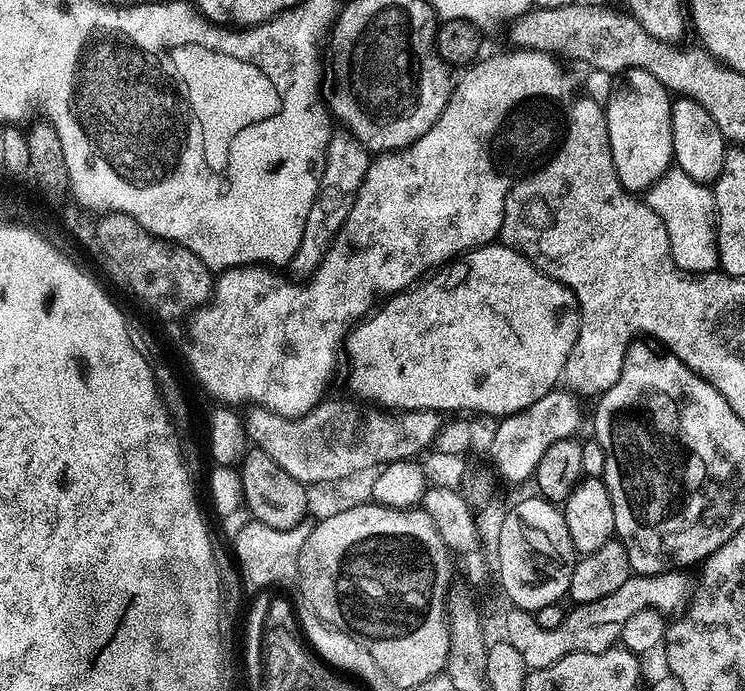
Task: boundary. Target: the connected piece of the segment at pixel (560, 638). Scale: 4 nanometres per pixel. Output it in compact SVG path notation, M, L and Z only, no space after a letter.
M680 570L659 572L656 576L633 574L629 580L622 582L619 590L614 590L614 594L598 598L598 602L576 604L573 612L572 609L565 611L564 621L562 626L558 626L558 630L542 630L533 613L527 612L524 608L509 607L509 612L504 616L502 639L510 642L510 646L515 646L522 653L529 670L554 666L554 662L566 658L566 654L605 652L619 641L622 626L626 626L626 622L630 622L634 614L646 608L655 608L656 611L665 614L671 614L676 607L679 609L690 596L690 580L688 584L684 576L687 575Z

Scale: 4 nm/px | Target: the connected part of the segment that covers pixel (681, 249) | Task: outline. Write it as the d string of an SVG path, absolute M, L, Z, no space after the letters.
M680 168L668 169L649 189L646 202L662 218L674 262L683 272L713 272L719 267L716 244L716 198L707 186L694 182Z

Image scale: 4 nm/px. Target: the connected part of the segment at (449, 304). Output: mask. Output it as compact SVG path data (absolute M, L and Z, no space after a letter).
M493 242L481 244L479 248L463 253L455 262L449 263L443 270L429 275L423 282L385 299L371 315L361 320L348 333L346 356L348 352L348 360L352 363L352 384L356 387L357 394L361 396L359 399L364 402L371 402L381 409L417 412L426 408L430 412L441 414L481 412L484 416L503 418L513 416L515 412L521 412L530 406L534 406L534 402L538 402L538 398L542 398L546 393L553 391L561 383L566 358L570 358L570 350L574 350L574 342L578 338L581 323L580 303L576 301L576 295L565 284L560 284L544 272L539 272L532 265L531 260L526 259L521 252L507 248L502 242Z

